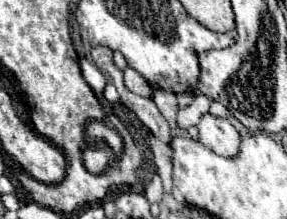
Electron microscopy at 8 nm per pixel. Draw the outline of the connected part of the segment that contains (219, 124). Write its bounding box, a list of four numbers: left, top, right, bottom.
[199,114,241,158]

